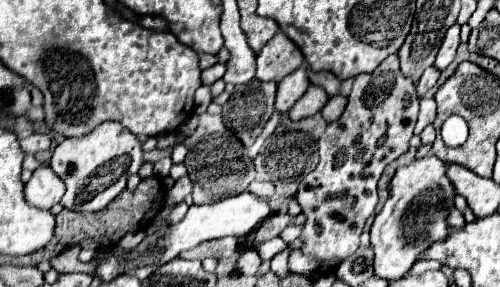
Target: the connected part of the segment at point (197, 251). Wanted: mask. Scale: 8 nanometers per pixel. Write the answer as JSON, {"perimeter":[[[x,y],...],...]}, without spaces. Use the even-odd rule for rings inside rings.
{"perimeter":[[[225,237],[225,239],[205,241],[205,243],[197,245],[195,249],[181,253],[179,257],[183,257],[183,259],[199,259],[199,261],[205,259],[205,257],[221,259],[221,257],[233,257],[237,251],[239,251],[237,239],[235,239],[235,237]]]}

